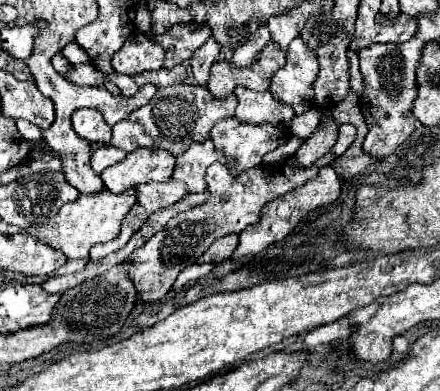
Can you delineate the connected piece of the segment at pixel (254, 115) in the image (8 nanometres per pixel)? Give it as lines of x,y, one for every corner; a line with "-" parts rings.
238,86
234,90
234,94
238,98
238,108
236,108
234,116
240,122
250,122
250,124
266,122
266,124
284,128
294,118
294,110
290,110
290,106
274,100
268,90
252,92
252,90

